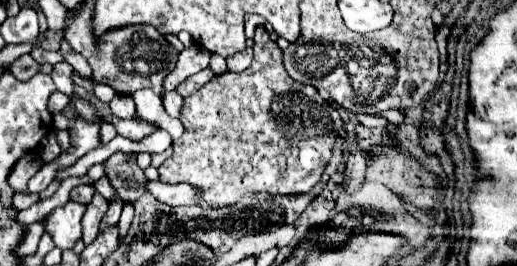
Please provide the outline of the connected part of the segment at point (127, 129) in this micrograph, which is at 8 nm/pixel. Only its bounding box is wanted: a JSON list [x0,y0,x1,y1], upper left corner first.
[102,116,154,140]

